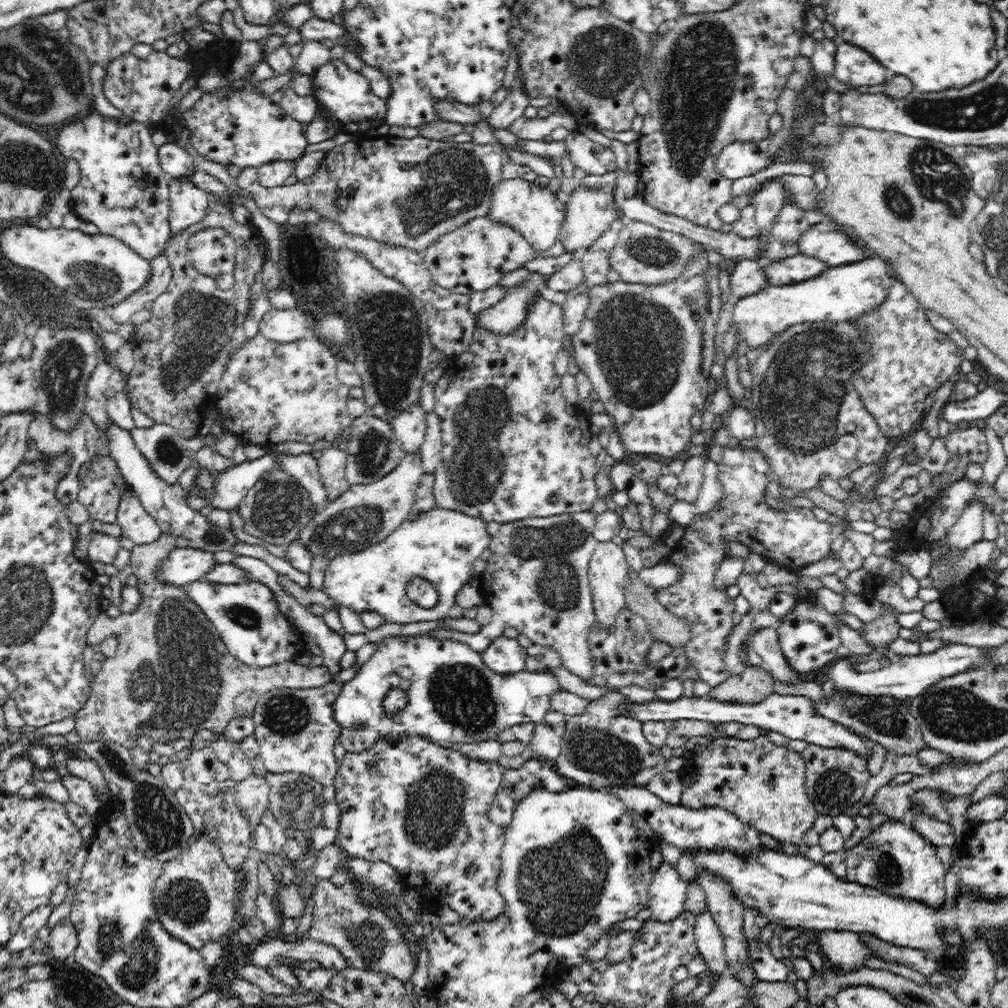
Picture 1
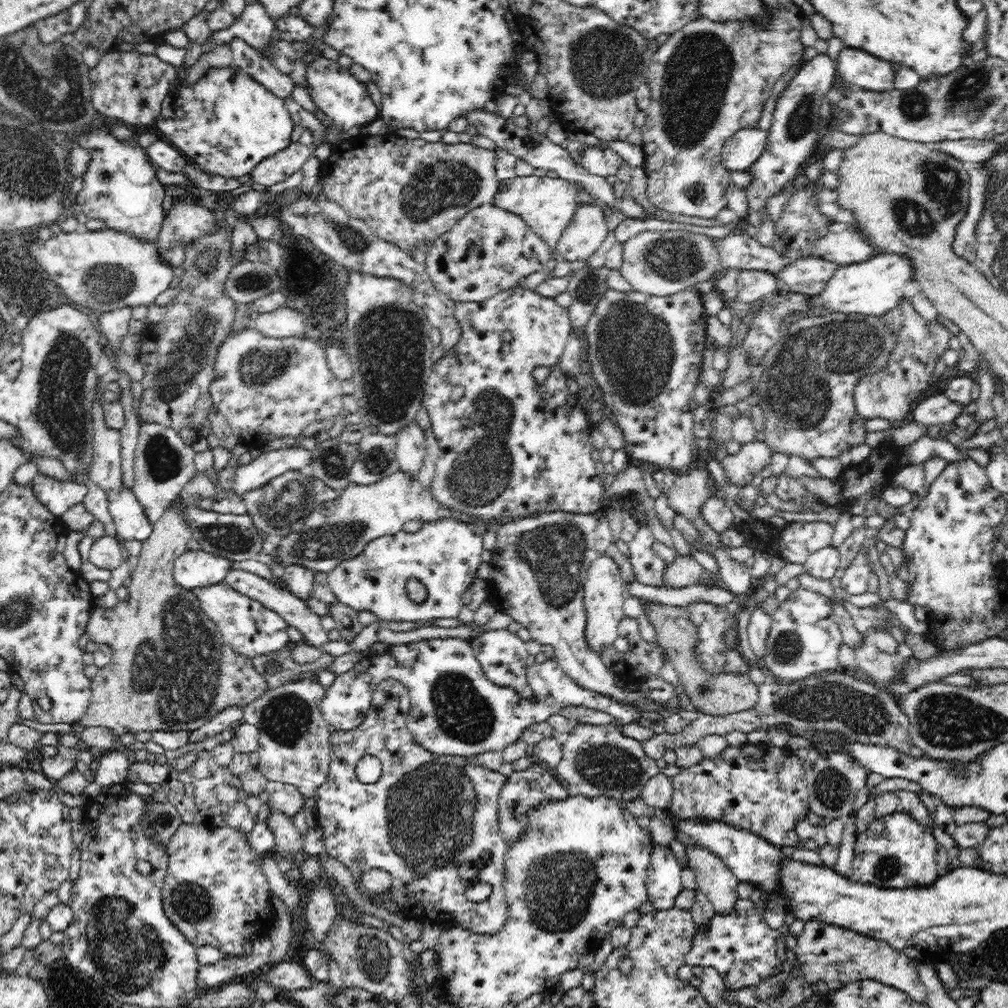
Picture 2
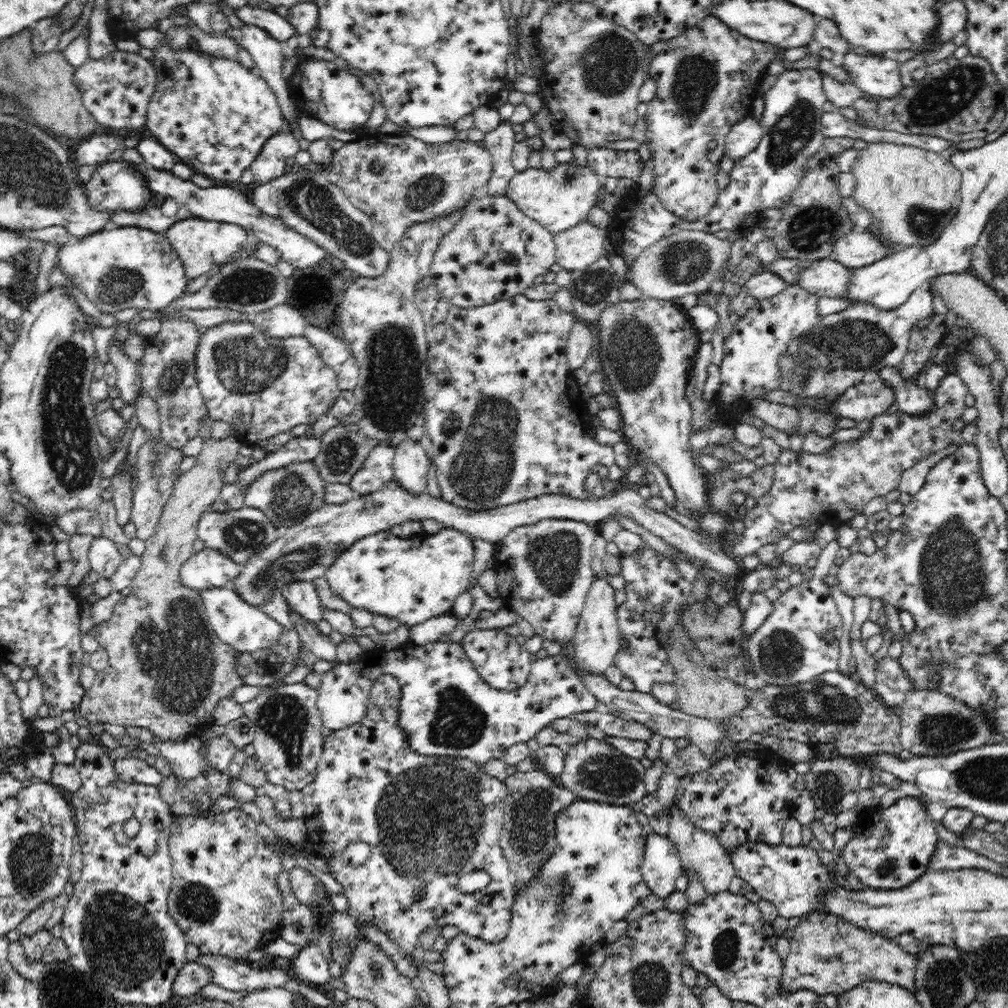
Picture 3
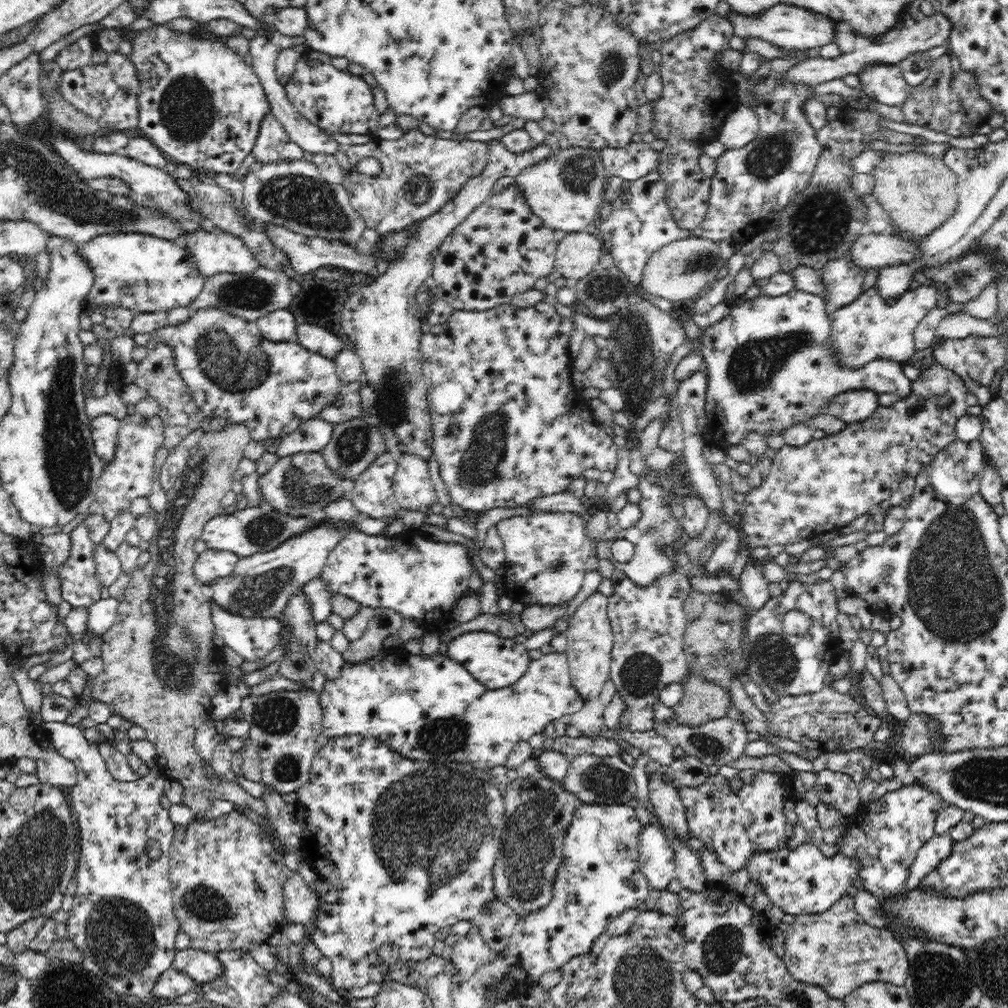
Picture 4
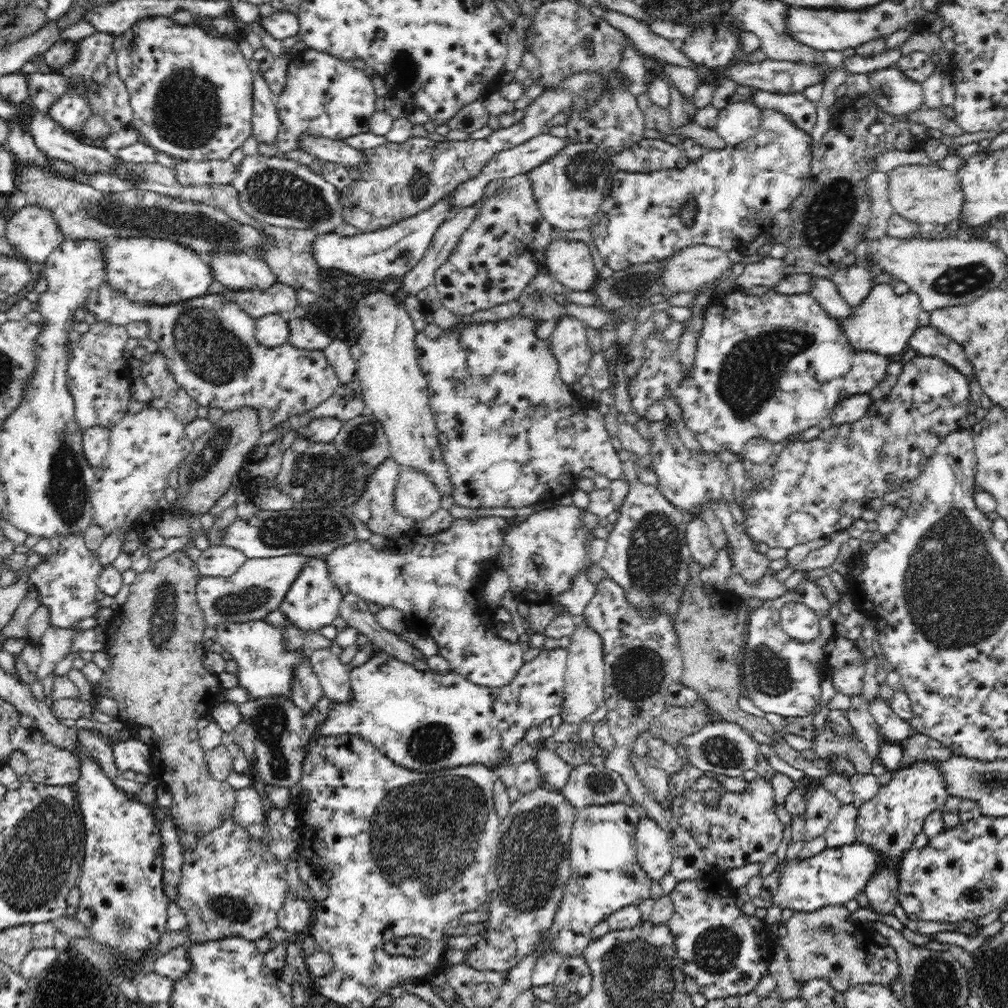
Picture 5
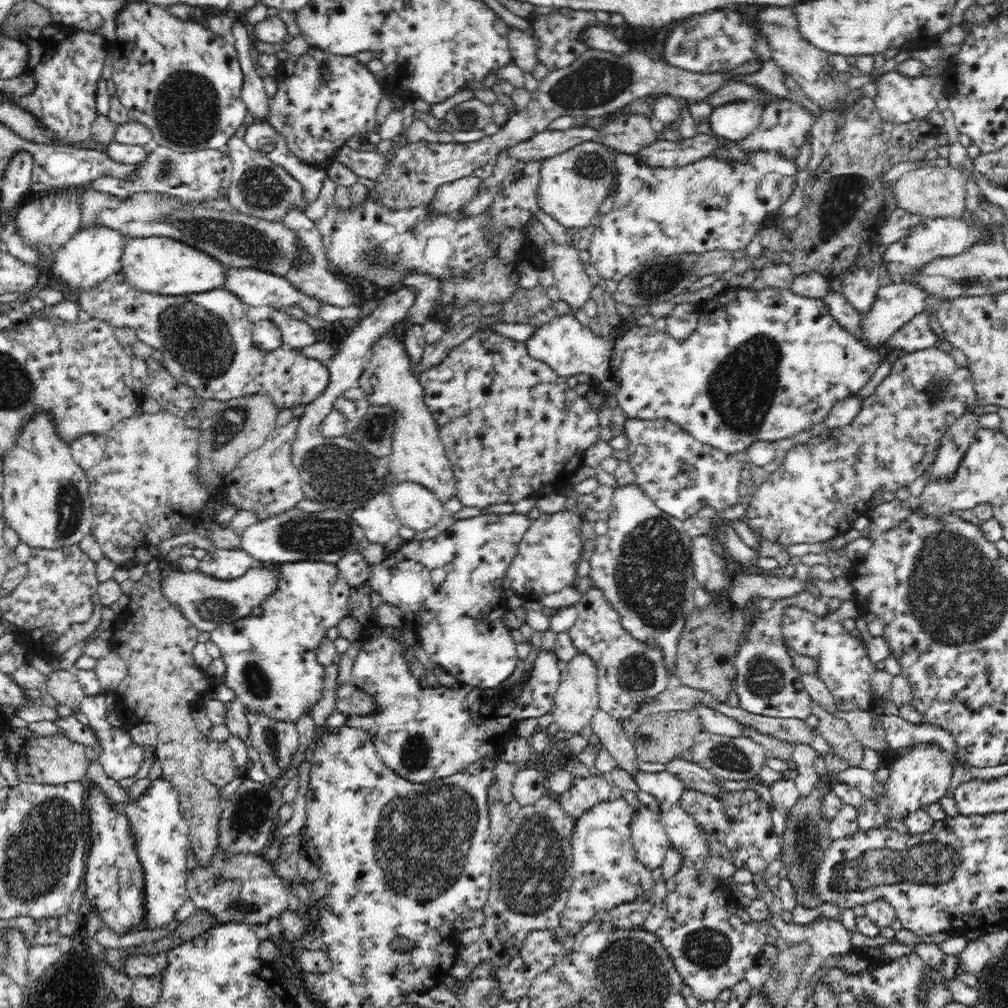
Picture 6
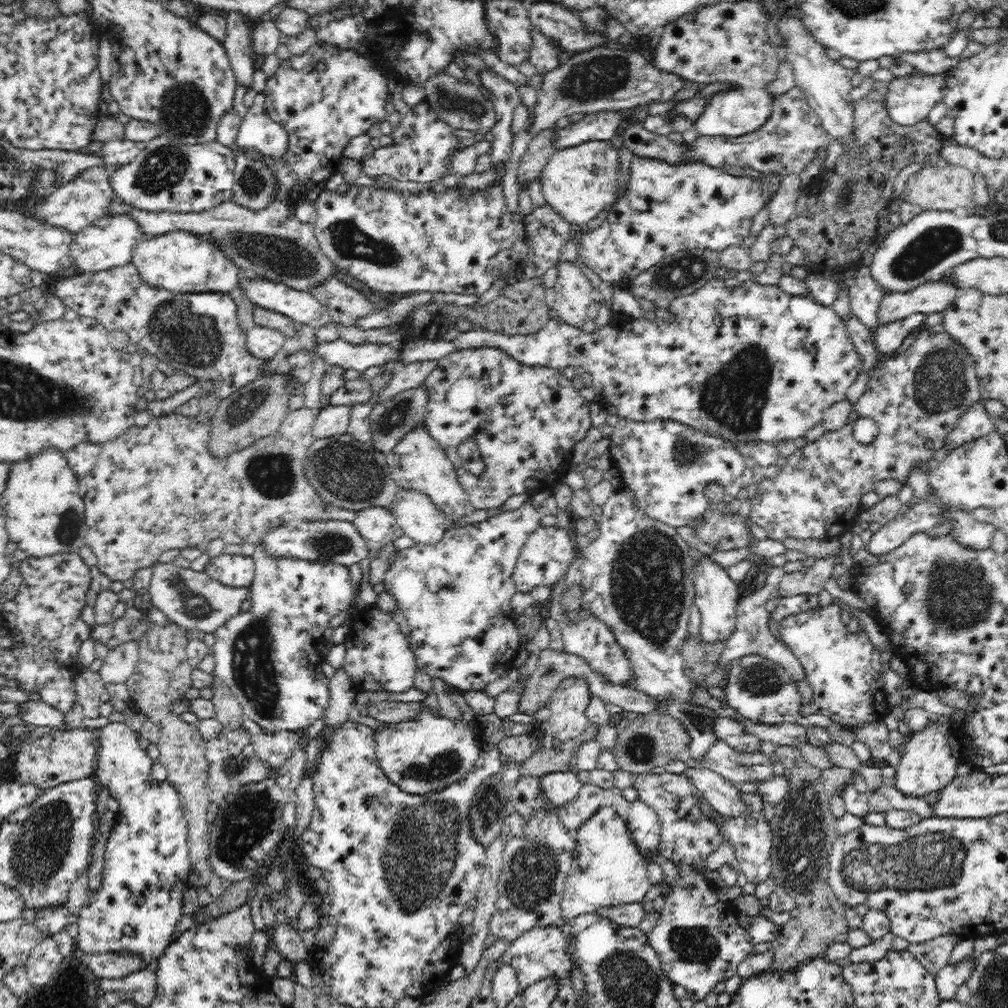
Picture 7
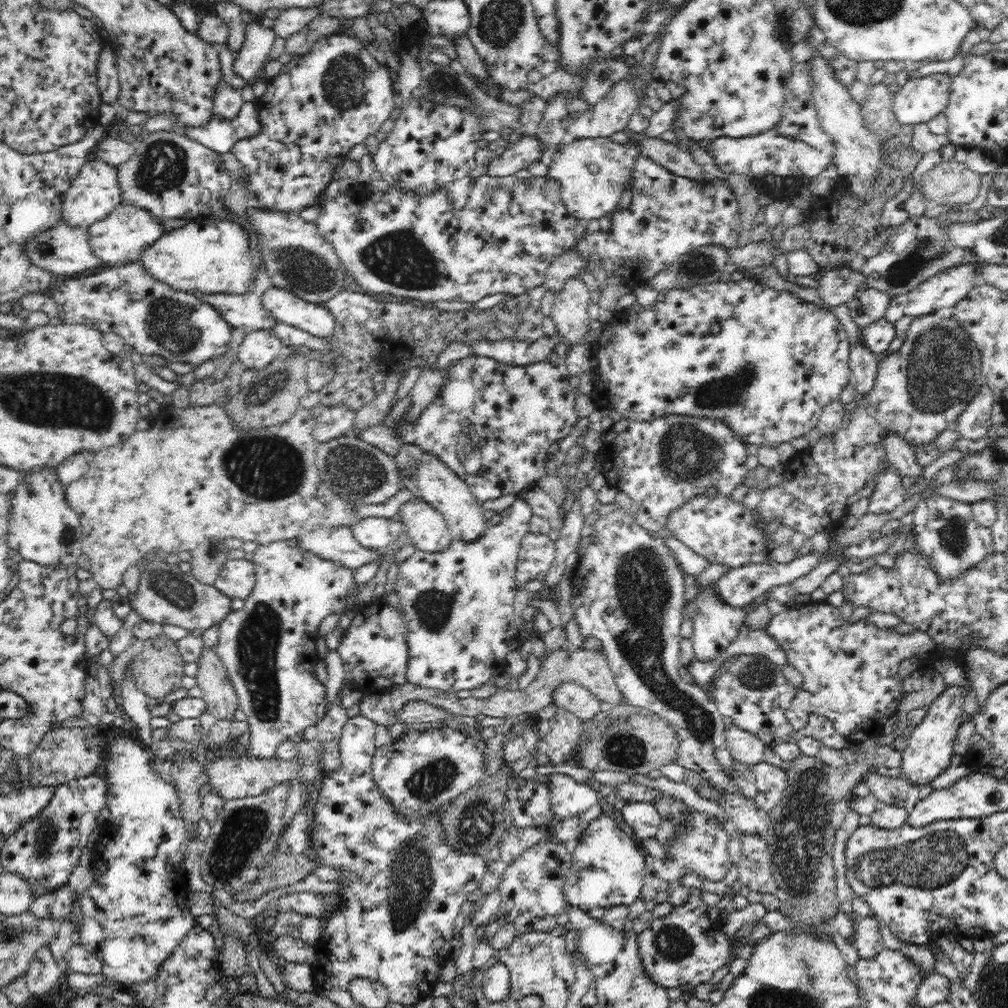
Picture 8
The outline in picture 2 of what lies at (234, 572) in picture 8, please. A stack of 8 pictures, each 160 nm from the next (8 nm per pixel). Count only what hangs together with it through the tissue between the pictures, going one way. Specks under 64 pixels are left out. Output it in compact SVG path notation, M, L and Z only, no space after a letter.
M188 550L174 561L173 577L183 589L194 590L222 583L232 569L231 561L223 556Z

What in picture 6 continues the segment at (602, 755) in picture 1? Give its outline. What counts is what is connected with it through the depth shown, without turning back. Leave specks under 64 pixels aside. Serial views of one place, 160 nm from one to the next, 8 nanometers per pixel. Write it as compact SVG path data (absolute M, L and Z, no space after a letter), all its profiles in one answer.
M595 775L580 779L574 777L572 788L557 798L564 813L573 821L577 821L580 816L588 812L589 808L610 800L612 798L610 790L612 790L610 779L605 781L602 777Z

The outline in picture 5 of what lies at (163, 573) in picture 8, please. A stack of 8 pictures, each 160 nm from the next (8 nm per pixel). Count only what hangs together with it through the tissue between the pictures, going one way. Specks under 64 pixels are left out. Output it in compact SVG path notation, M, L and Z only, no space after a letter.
M302 555L248 559L232 576L201 575L196 582L196 604L202 611L206 627L216 630L223 623L263 621L266 614L276 610L284 600L284 594L308 559Z

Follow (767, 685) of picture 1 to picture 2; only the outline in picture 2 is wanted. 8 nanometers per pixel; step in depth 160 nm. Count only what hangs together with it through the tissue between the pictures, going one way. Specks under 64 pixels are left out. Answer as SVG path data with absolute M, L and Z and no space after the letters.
M644 599L642 603L648 620L656 629L659 646L671 659L671 664L678 673L684 692L696 713L725 715L748 710L758 702L757 685L747 675L733 675L724 672L710 674L704 670L695 654L697 627L691 622L691 613L686 606L652 605Z

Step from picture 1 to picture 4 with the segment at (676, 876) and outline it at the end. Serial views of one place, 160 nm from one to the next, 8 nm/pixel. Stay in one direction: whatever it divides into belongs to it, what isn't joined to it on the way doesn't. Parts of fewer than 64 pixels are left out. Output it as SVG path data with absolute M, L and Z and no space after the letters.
M654 824L643 826L643 832L639 835L639 864L640 871L647 879L651 889L658 891L666 890L670 881L676 877L675 851L667 840L667 836L662 832L660 827Z

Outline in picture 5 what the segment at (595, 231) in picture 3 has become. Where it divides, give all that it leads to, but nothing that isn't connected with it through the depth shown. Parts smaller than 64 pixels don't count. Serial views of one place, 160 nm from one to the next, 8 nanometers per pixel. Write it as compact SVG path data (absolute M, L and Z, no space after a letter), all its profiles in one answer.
M587 239L550 240L542 253L553 280L560 282L566 291L591 292L594 288L598 276Z

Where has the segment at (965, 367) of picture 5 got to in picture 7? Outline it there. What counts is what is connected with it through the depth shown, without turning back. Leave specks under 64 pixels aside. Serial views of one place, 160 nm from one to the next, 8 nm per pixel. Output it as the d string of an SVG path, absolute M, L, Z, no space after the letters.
M916 313L896 322L878 324L873 330L874 345L880 355L892 353L900 348L904 338L911 332L922 332L926 315Z

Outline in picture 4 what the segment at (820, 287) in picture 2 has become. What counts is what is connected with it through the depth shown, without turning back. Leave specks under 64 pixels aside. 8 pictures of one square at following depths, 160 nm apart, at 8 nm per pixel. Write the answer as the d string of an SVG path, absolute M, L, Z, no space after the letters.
M849 255L828 261L820 271L829 296L827 303L825 303L828 314L836 312L838 308L852 304L864 292L862 286L864 286L865 271L856 266Z

